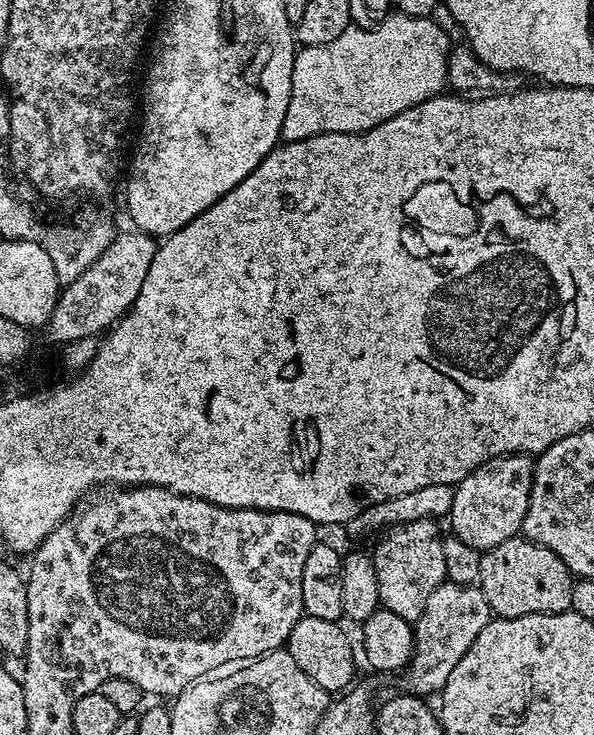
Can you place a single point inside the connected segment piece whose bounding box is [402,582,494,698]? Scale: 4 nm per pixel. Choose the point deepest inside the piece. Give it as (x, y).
(455, 614)

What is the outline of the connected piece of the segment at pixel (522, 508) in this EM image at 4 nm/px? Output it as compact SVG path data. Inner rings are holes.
M509 454L478 466L469 476L462 478L455 485L454 506L450 513L451 535L466 542L466 546L481 550L493 548L517 536L524 527L535 469L531 455Z

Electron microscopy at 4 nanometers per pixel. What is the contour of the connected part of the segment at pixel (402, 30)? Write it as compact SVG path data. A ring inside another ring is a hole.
M393 14L373 28L350 26L334 42L326 46L301 47L292 67L290 106L286 106L286 118L282 122L281 137L285 141L314 138L327 132L368 132L382 122L426 102L431 96L439 96L448 82L448 36L427 16Z

